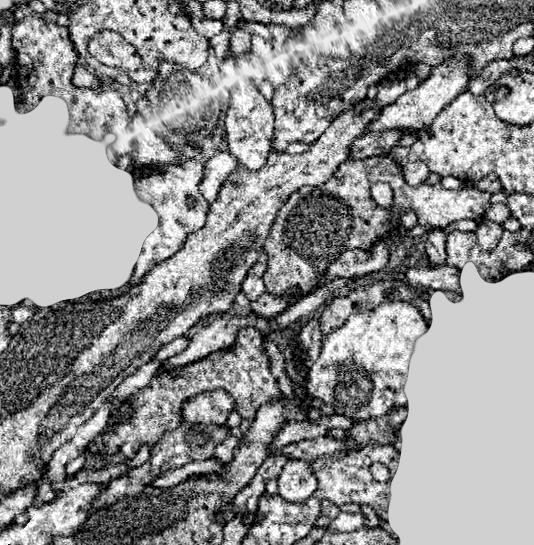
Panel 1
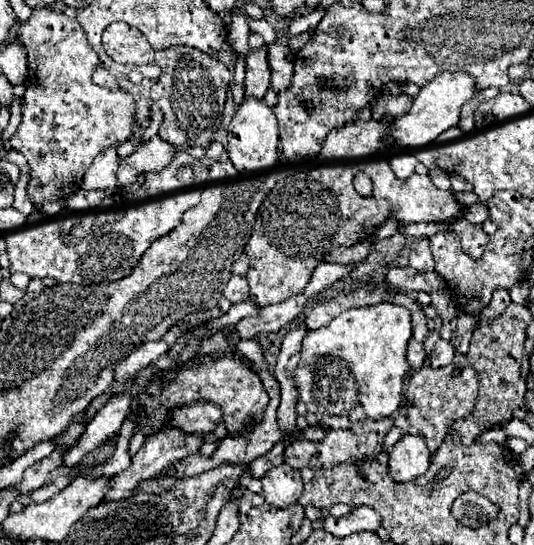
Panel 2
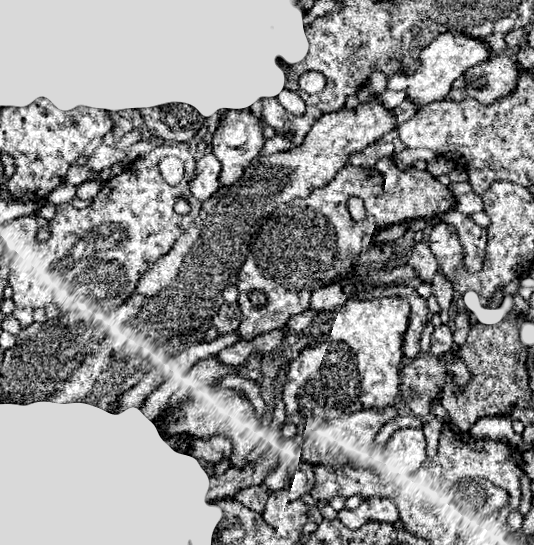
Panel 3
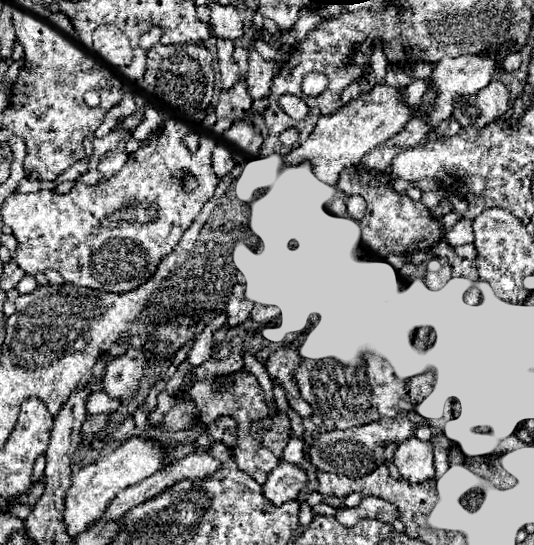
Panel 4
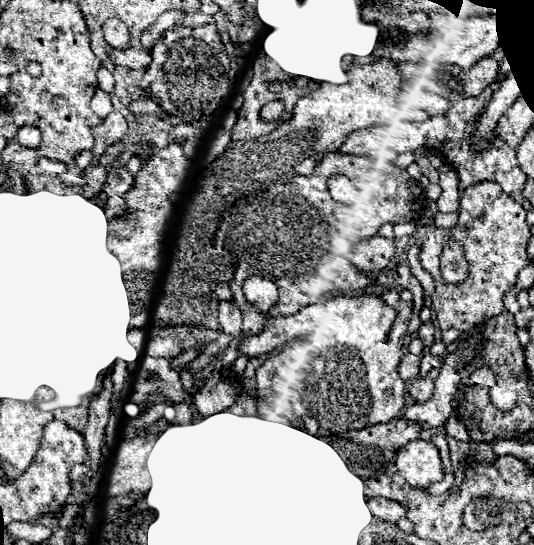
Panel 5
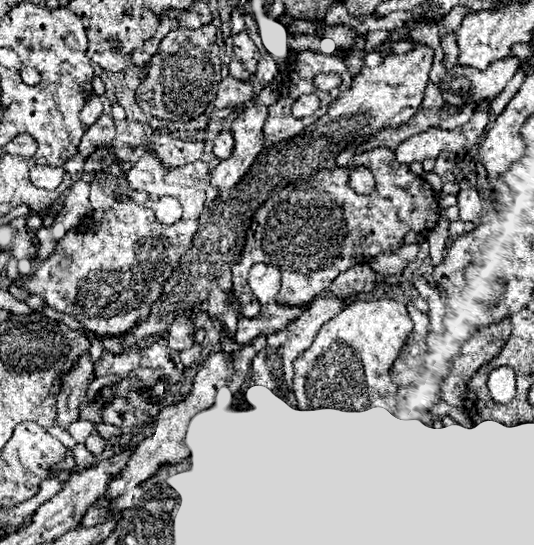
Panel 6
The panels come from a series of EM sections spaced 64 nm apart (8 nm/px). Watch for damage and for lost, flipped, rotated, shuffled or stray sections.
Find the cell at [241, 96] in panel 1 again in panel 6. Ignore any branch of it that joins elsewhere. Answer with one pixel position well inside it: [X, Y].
[248, 130]

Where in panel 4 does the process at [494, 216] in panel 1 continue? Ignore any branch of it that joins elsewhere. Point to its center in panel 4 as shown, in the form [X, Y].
[462, 234]

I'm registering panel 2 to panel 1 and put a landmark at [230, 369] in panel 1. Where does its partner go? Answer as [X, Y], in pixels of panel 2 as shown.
[215, 371]

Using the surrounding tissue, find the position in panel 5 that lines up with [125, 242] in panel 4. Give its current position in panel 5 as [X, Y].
[146, 273]

